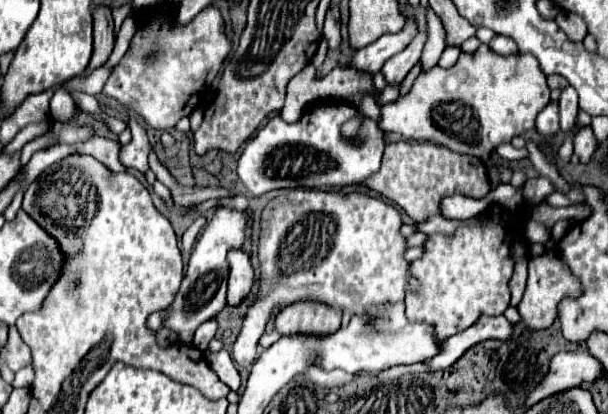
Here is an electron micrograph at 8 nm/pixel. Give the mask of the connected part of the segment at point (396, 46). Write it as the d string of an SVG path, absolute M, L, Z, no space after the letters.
M414 17L406 19L404 23L404 29L400 29L400 33L386 33L384 37L380 37L378 41L362 47L350 65L358 67L358 69L364 69L364 71L370 71L370 73L378 73L384 65L386 59L390 59L392 55L400 53L418 33L418 23Z

